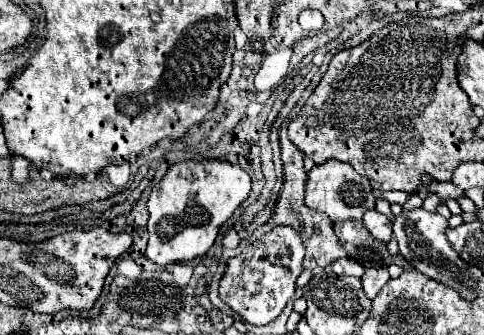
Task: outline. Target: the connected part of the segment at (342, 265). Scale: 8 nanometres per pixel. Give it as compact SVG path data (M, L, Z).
M338 259L338 261L334 261L334 271L338 273L338 275L354 275L354 277L362 277L364 275L364 267L362 265L358 265L356 261L352 261L352 259Z

